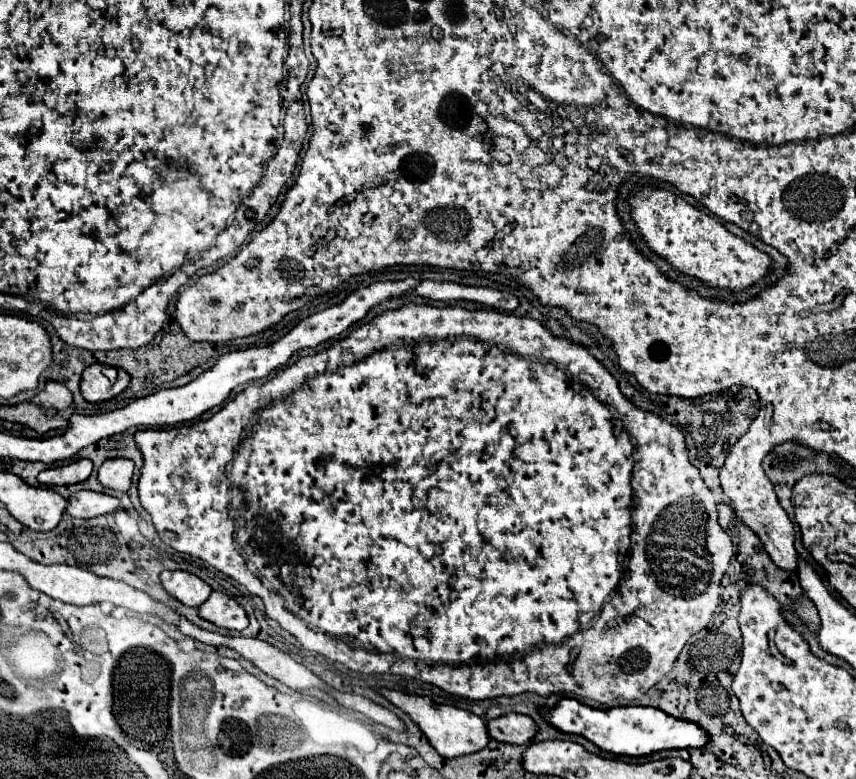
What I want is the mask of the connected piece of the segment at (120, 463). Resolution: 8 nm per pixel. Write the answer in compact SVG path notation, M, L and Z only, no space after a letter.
M109 458L99 468L99 482L105 488L127 492L131 486L133 462L127 458Z

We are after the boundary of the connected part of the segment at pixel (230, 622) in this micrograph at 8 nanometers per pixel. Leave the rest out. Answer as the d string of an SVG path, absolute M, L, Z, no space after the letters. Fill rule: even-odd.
M211 592L211 596L199 606L199 616L227 630L245 630L247 614L245 610L225 592Z

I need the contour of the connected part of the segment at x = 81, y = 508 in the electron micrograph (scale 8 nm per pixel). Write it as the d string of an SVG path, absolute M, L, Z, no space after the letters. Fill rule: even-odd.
M81 490L69 498L67 514L73 518L95 518L95 516L111 514L117 508L119 508L119 500L115 496L109 496L103 492Z

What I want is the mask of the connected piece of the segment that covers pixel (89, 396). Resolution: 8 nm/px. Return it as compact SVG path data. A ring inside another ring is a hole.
M91 364L83 370L81 376L81 394L87 402L103 402L103 400L111 400L113 396L121 394L127 386L129 386L129 374L125 370L119 370L115 384L111 384L105 376L103 376L103 366L101 364Z

